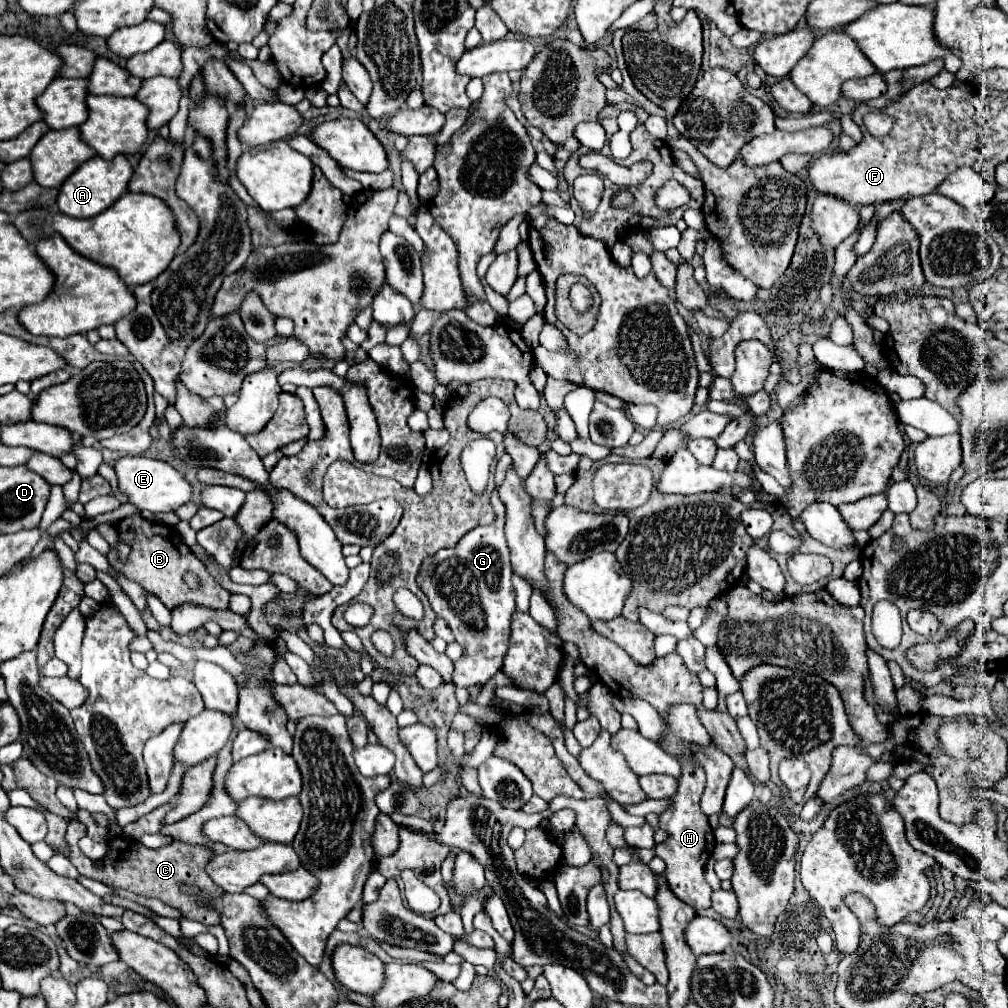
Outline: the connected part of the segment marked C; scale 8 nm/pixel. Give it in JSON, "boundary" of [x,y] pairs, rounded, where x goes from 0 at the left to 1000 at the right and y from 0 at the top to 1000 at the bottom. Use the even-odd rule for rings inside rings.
{"boundary":[[[71,815],[65,823],[65,835],[69,839],[69,853],[71,857],[77,861],[79,867],[99,873],[105,879],[111,881],[123,881],[129,883],[133,887],[145,889],[145,891],[157,891],[167,899],[177,901],[185,911],[188,913],[196,913],[200,917],[216,917],[218,909],[214,909],[214,901],[210,901],[210,897],[206,897],[206,893],[210,893],[210,889],[220,889],[222,883],[218,883],[208,869],[204,869],[204,859],[210,853],[212,845],[206,839],[198,839],[198,837],[187,837],[187,835],[171,835],[167,839],[161,839],[157,843],[149,843],[143,837],[117,829],[117,831],[109,831],[107,833],[107,845],[101,853],[89,853],[87,849],[81,847],[81,843],[77,841],[77,833],[85,829],[85,819],[79,815]],[[183,879],[192,879],[196,883],[196,889],[192,887],[183,887],[181,881]]]}

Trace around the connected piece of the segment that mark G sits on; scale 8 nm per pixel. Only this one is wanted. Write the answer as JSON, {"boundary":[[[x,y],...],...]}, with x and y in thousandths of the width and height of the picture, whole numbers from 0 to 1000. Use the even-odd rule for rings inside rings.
{"boundary":[[[500,450],[494,456],[494,464],[491,467],[492,484],[486,498],[492,506],[492,516],[484,522],[474,522],[466,526],[450,544],[435,546],[431,552],[423,554],[417,563],[415,571],[417,583],[425,591],[431,607],[437,613],[440,613],[448,623],[452,637],[456,637],[460,643],[458,653],[450,657],[448,677],[451,681],[464,683],[470,679],[484,677],[498,663],[498,653],[504,645],[506,613],[510,607],[512,589],[508,581],[506,546],[500,532],[500,500],[494,492],[493,483],[498,480],[500,468],[504,468],[507,460],[507,453]]]}

